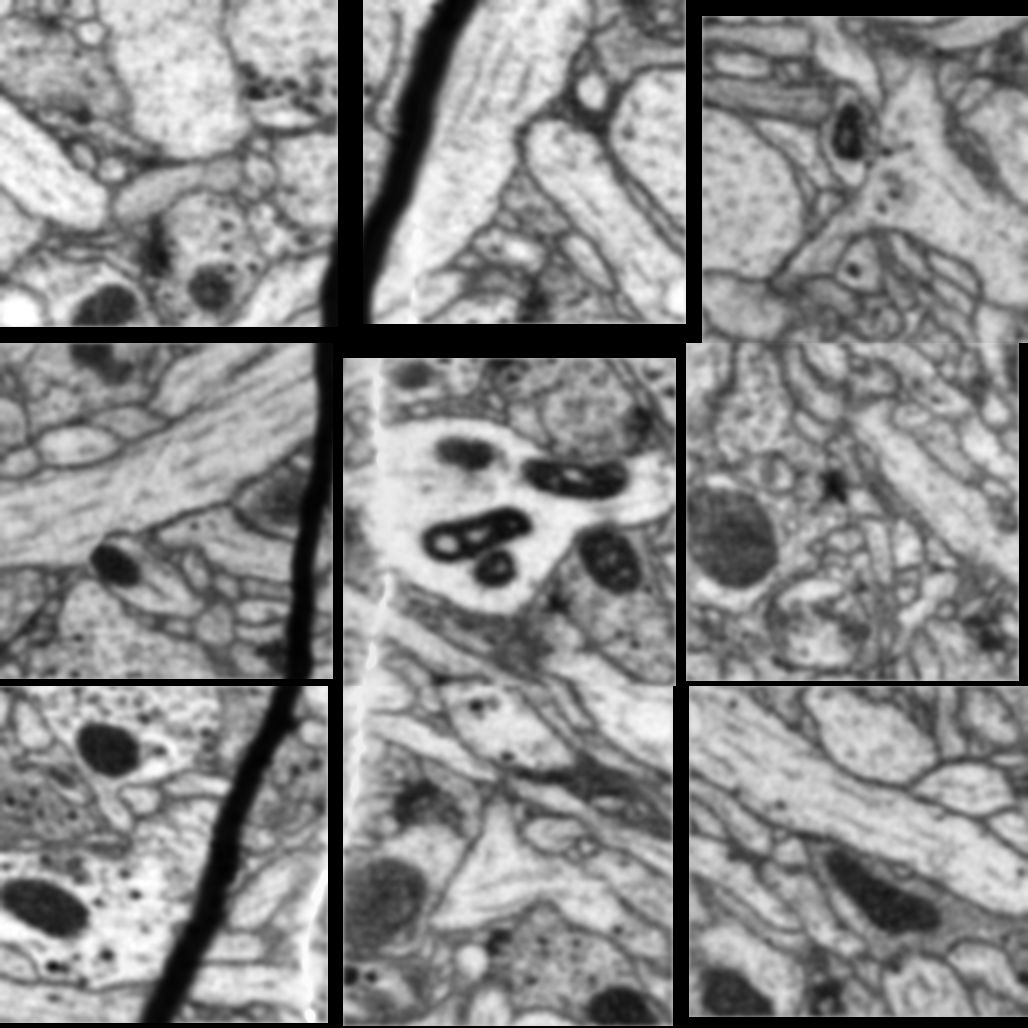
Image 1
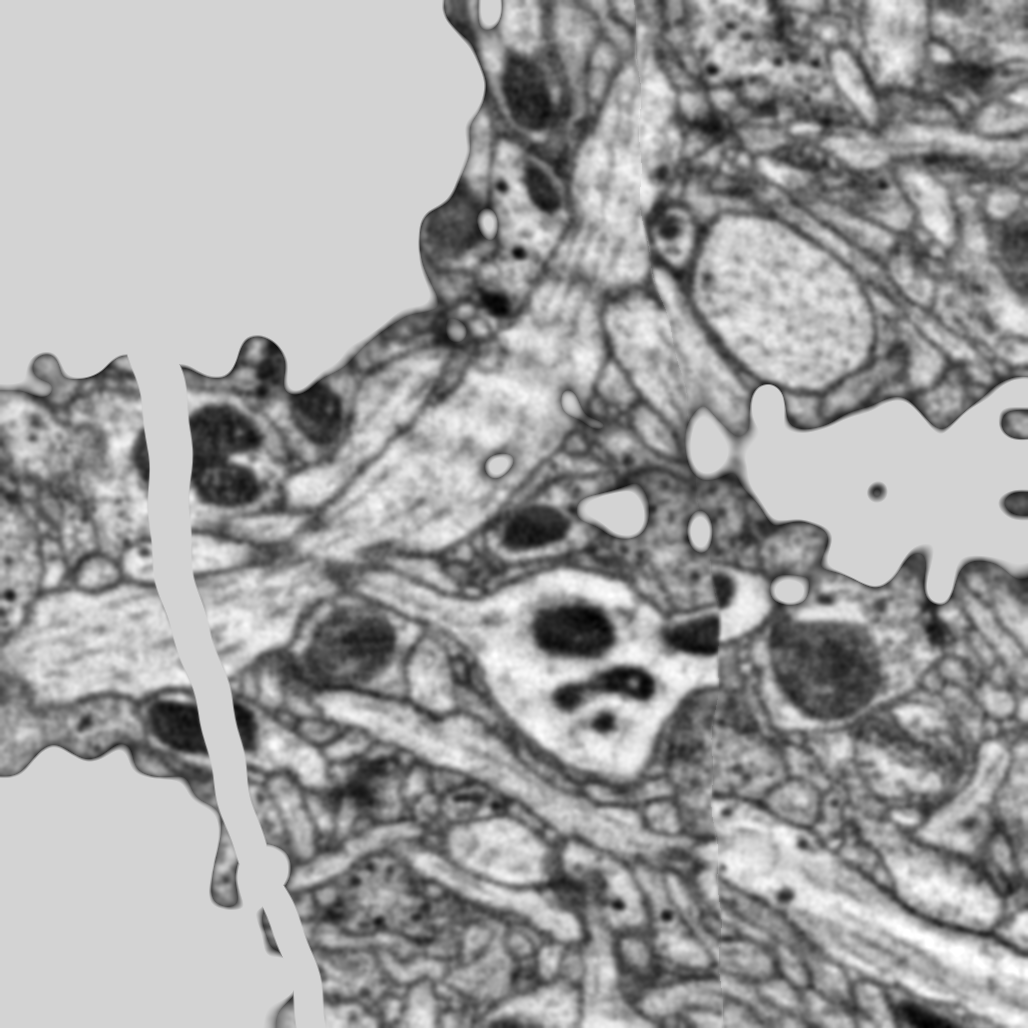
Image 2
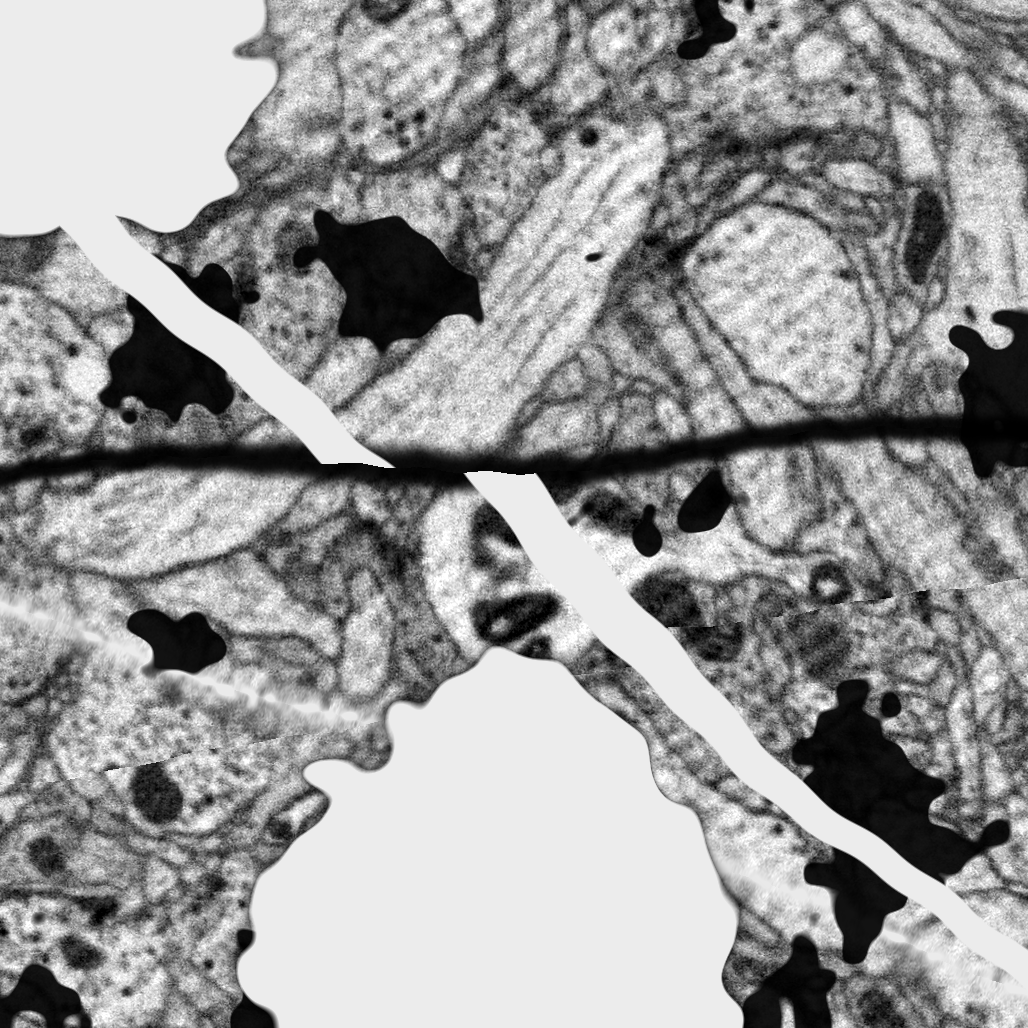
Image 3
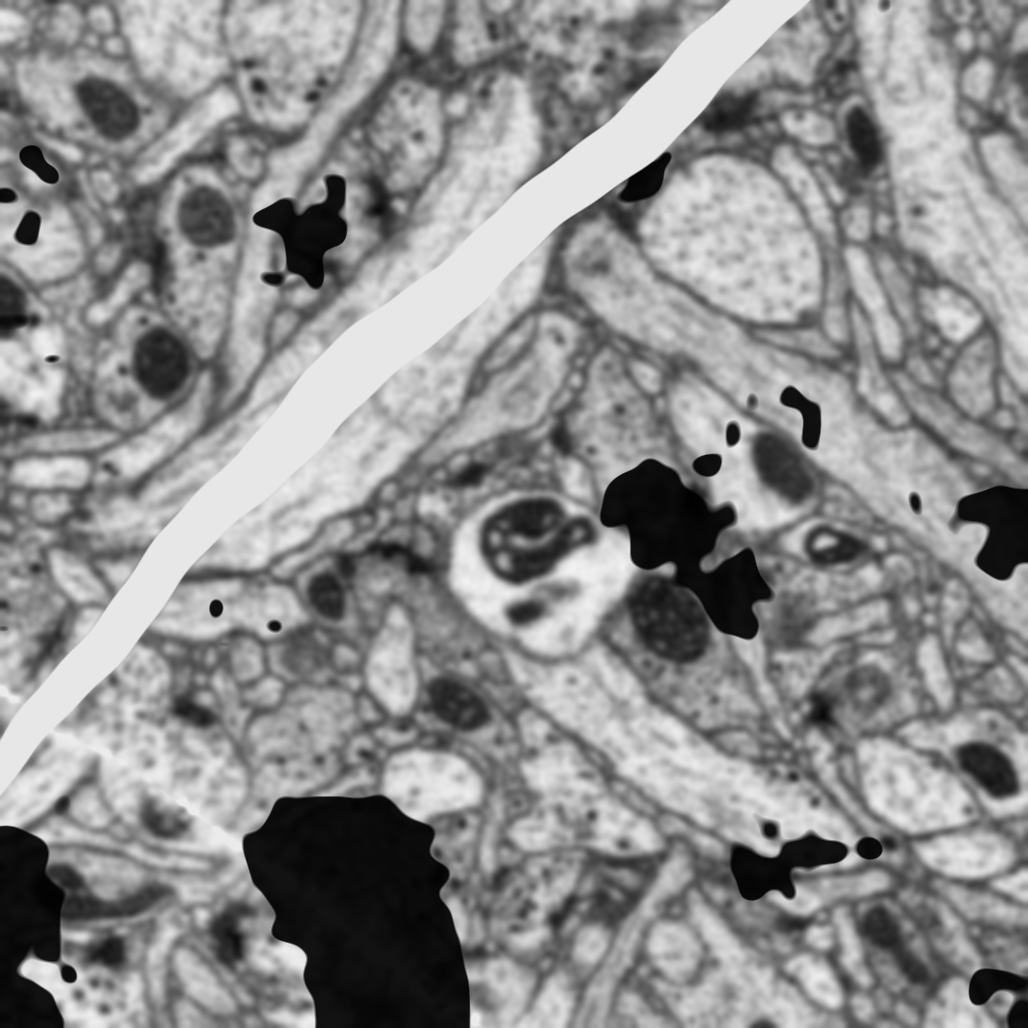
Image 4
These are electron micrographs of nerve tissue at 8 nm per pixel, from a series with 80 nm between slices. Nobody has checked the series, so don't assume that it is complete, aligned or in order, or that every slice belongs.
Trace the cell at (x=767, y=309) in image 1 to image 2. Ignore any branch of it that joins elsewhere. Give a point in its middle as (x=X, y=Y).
(x=801, y=407)

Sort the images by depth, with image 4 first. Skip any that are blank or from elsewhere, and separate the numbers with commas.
4, 3, 1, 2

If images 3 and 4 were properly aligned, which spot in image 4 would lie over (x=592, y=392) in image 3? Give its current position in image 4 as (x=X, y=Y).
(x=549, y=353)

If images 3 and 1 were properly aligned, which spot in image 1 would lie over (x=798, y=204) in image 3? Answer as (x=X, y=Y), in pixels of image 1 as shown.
(x=719, y=95)

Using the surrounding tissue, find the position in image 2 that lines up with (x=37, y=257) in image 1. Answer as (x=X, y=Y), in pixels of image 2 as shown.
(x=104, y=386)

